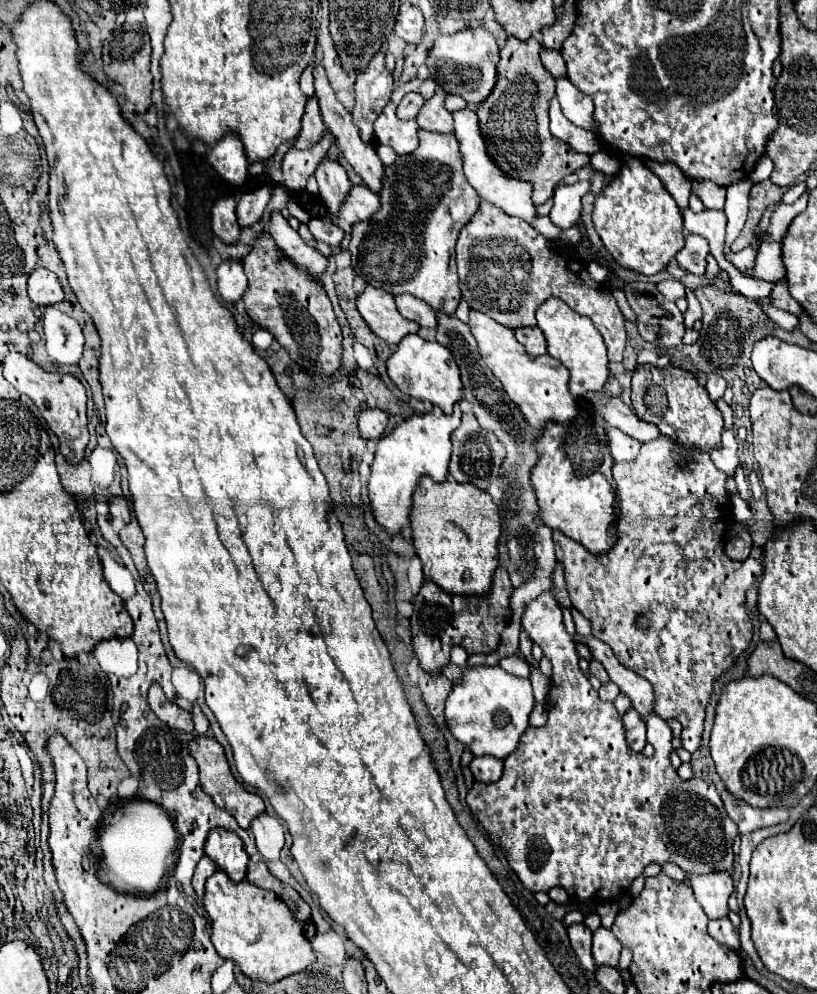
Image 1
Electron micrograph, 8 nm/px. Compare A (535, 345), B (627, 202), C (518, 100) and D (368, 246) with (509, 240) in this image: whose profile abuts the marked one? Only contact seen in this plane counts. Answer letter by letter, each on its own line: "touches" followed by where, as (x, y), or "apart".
A: touches (524, 326)
B: apart
C: apart
D: touches (455, 250)

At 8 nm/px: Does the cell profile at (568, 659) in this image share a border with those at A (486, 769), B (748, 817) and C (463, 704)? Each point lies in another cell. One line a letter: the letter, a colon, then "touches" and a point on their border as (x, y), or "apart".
A: touches (492, 782)
B: touches (728, 814)
C: touches (518, 743)

